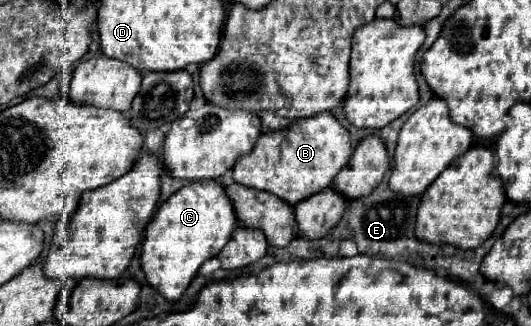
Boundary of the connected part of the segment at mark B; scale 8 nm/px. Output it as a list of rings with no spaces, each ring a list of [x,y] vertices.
[[[324,111],[316,117],[294,121],[288,129],[264,133],[256,147],[248,155],[240,157],[240,161],[236,161],[232,177],[240,185],[274,193],[288,205],[296,205],[298,201],[330,187],[332,179],[348,163],[350,155],[352,141],[348,131],[336,121],[332,113]]]

